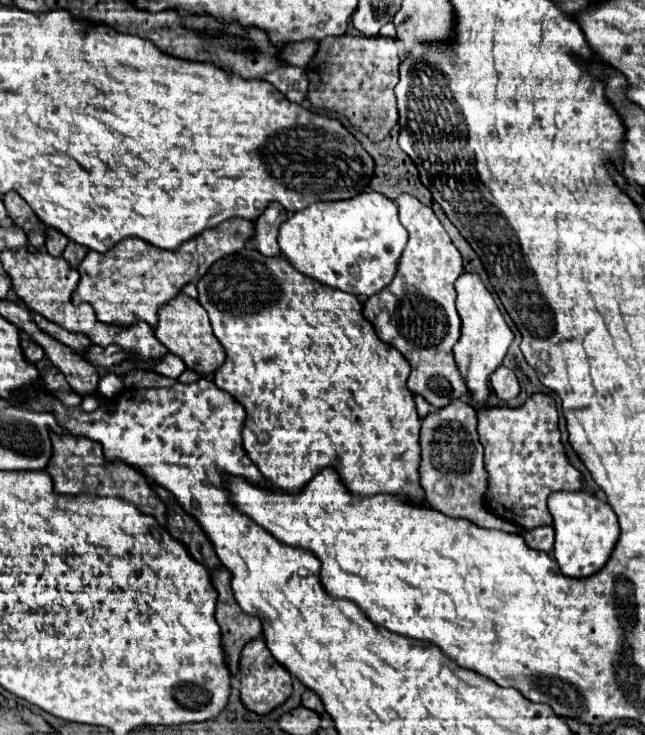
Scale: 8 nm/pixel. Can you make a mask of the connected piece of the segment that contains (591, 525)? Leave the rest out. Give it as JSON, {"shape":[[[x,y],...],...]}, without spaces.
{"shape":[[[557,491],[551,493],[547,499],[549,511],[553,515],[553,529],[555,529],[555,561],[559,569],[567,577],[589,577],[597,573],[609,559],[613,551],[613,543],[619,537],[619,525],[615,511],[609,503],[599,501],[597,497],[585,491]]]}

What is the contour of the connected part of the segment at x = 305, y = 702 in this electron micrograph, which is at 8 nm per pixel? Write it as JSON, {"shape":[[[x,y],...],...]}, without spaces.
{"shape":[[[305,691],[303,693],[303,699],[301,699],[301,705],[305,707],[305,709],[311,709],[311,711],[315,711],[315,713],[319,713],[319,715],[323,715],[325,713],[325,709],[323,709],[323,703],[321,703],[321,699],[313,693],[313,691]]]}

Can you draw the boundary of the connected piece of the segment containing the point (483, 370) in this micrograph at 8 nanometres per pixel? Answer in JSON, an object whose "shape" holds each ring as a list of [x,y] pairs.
{"shape":[[[463,273],[455,281],[457,289],[457,311],[461,317],[461,337],[455,343],[455,361],[459,365],[459,371],[473,393],[475,401],[487,401],[489,397],[489,377],[491,373],[501,365],[511,341],[513,341],[513,331],[505,323],[499,307],[495,305],[493,295],[487,291],[483,281],[479,279],[477,273]]]}

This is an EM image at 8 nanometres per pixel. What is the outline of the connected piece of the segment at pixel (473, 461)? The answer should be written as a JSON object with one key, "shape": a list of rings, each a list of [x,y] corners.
{"shape":[[[457,399],[455,403],[431,411],[423,419],[421,427],[421,485],[425,491],[427,503],[441,511],[443,515],[467,519],[477,527],[499,529],[505,533],[523,533],[521,527],[499,519],[487,507],[483,507],[483,491],[487,489],[487,471],[483,471],[483,445],[477,435],[477,415],[475,409]]]}

